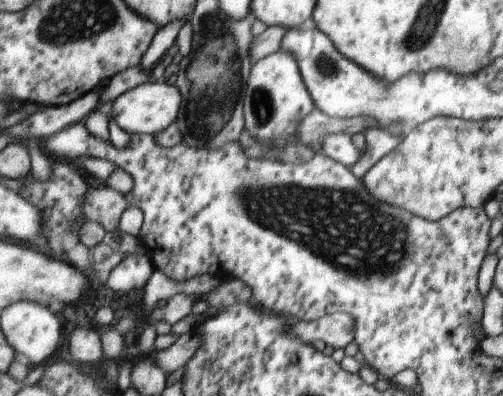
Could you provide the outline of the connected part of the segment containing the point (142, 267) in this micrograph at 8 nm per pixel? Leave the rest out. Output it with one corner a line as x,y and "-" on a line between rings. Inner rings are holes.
129,255
119,266
115,266
105,282
107,288
121,292
137,291
145,286
152,273
149,256

